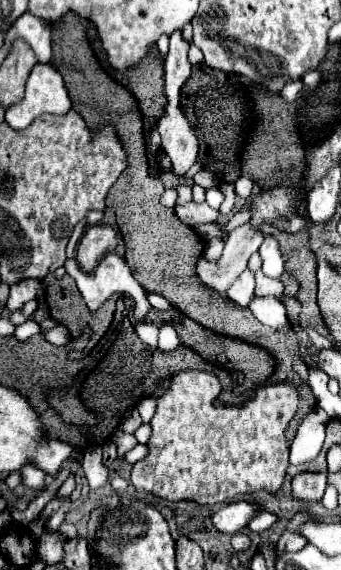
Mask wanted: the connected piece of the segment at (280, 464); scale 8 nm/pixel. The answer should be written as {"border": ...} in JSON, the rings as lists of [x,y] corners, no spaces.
{"border":[[[184,370],[182,374],[176,374],[172,378],[170,390],[158,398],[156,416],[150,422],[152,426],[152,436],[148,440],[150,454],[142,462],[136,462],[132,468],[132,484],[136,490],[150,492],[172,502],[192,500],[198,504],[218,504],[232,500],[240,494],[250,494],[258,490],[268,492],[280,490],[290,456],[286,426],[298,408],[296,388],[292,384],[264,386],[256,392],[252,400],[244,404],[244,408],[218,406],[216,398],[220,392],[222,386],[210,372]]]}

